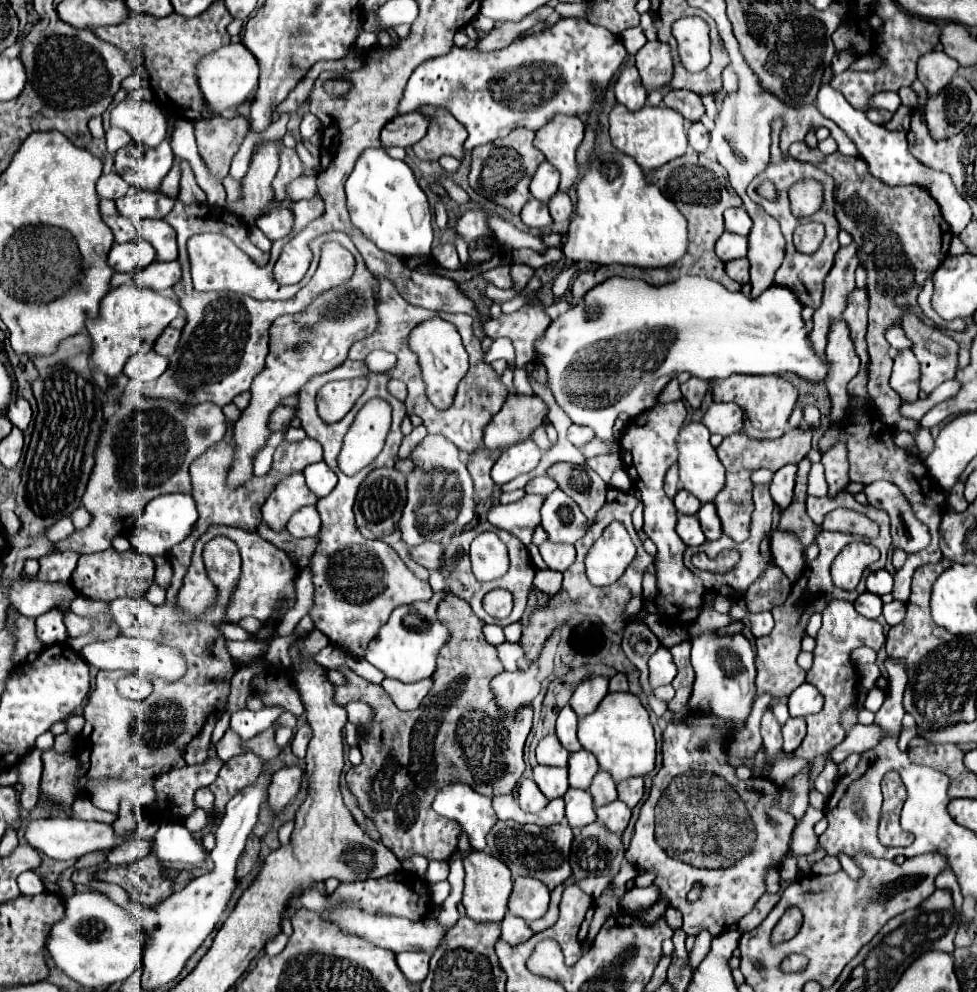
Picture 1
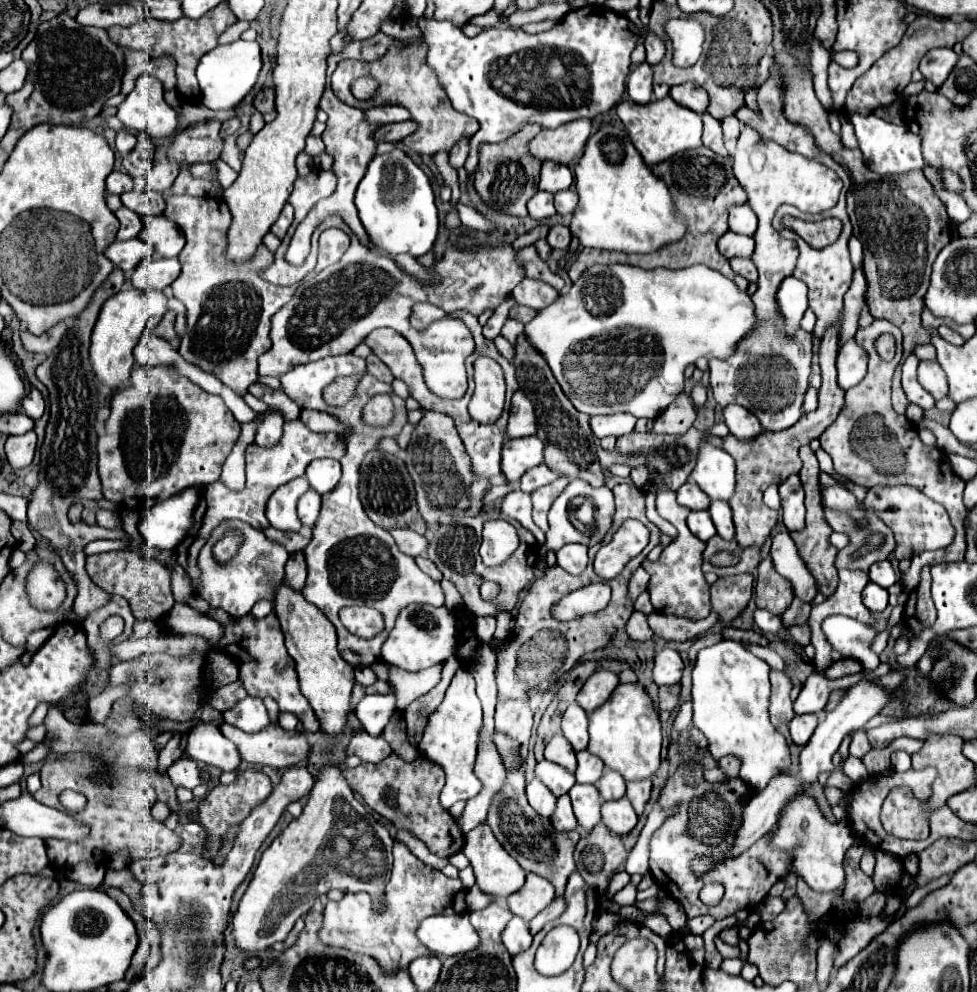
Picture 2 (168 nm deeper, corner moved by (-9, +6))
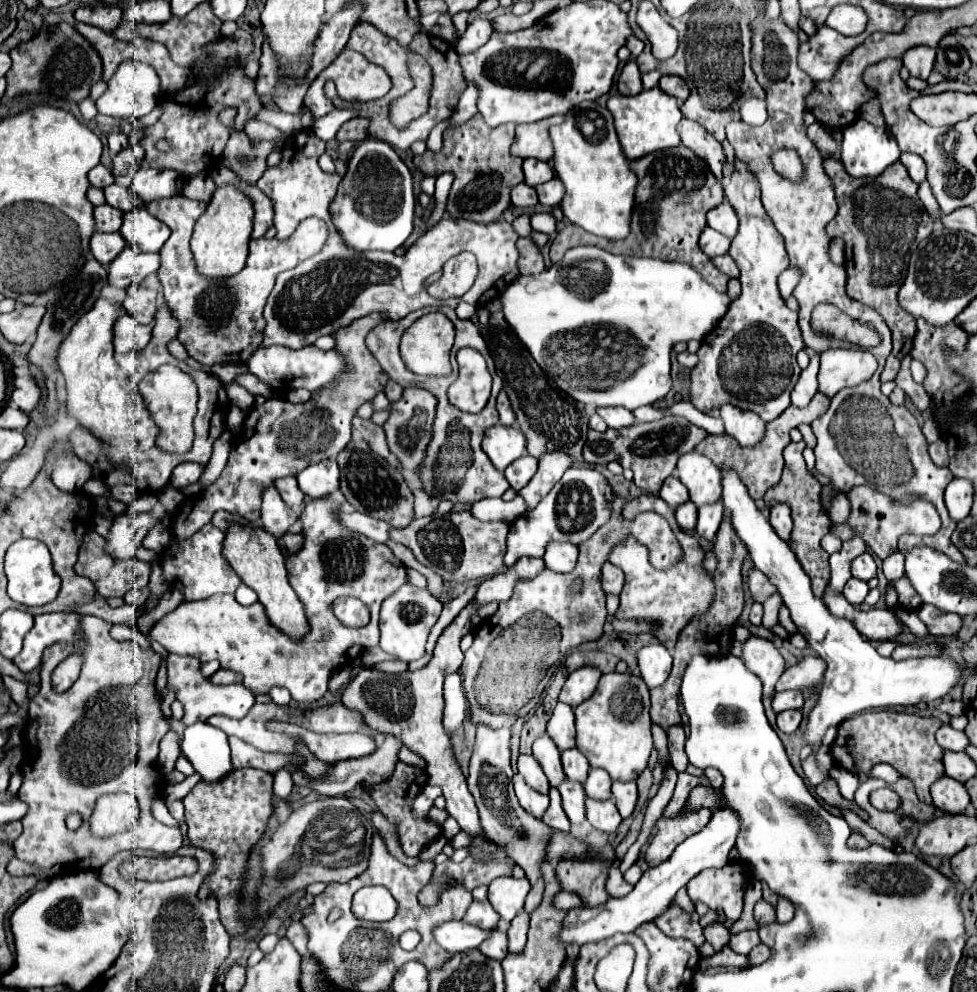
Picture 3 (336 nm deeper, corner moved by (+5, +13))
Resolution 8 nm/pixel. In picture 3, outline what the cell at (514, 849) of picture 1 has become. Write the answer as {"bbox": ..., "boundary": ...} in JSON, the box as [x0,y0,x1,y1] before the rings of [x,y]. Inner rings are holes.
{"bbox":[469,728,551,914],"boundary":[[[477,728],[477,740],[473,746],[473,756],[469,764],[469,792],[475,798],[475,804],[479,808],[479,818],[481,818],[481,828],[485,834],[505,846],[505,852],[525,870],[529,882],[531,882],[531,892],[527,894],[525,900],[525,912],[531,914],[543,900],[543,878],[539,872],[539,862],[545,858],[545,846],[549,842],[551,828],[543,824],[541,820],[533,818],[525,810],[521,810],[517,796],[513,792],[513,770],[509,762],[509,728],[501,730],[491,730],[491,728]]]}

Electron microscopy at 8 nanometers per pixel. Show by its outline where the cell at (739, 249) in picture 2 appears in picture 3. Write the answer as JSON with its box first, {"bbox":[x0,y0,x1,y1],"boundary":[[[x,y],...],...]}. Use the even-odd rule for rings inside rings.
{"bbox":[699,228,731,258],"boundary":[[[705,228],[703,234],[701,234],[701,238],[699,238],[699,246],[701,246],[701,250],[703,250],[709,258],[715,258],[715,256],[725,254],[725,252],[729,250],[729,244],[731,244],[731,240],[725,238],[723,234],[719,234],[719,232],[713,230],[713,228]]]}

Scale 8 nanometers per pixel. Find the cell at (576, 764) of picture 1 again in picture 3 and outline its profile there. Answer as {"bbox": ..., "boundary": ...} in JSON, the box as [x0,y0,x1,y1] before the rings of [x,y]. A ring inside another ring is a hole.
{"bbox":[561,748,589,784],"boundary":[[[577,748],[561,752],[561,762],[563,762],[563,770],[569,780],[581,782],[581,784],[585,782],[587,774],[589,774],[589,762]]]}

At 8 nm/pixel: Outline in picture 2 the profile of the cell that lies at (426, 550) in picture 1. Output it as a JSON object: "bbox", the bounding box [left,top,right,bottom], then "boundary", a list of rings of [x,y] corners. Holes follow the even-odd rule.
{"bbox":[389,529,429,557],"boundary":[[[393,529],[393,531],[389,531],[389,533],[393,535],[395,543],[399,545],[399,549],[401,549],[405,555],[411,555],[411,557],[425,555],[429,541],[427,541],[423,535],[415,533],[415,531],[411,531],[411,529]]]}

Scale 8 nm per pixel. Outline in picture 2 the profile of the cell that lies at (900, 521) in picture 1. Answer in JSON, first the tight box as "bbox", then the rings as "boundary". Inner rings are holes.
{"bbox":[865,485,955,559],"boundary":[[[877,485],[877,487],[871,487],[867,497],[865,497],[865,505],[875,509],[875,513],[895,533],[895,539],[897,539],[895,555],[897,555],[897,559],[905,559],[905,557],[911,559],[913,555],[917,555],[921,551],[947,547],[955,537],[955,529],[949,521],[947,511],[943,509],[943,505],[931,501],[929,497],[925,497],[915,487],[907,487],[907,485],[889,485],[889,487]]]}

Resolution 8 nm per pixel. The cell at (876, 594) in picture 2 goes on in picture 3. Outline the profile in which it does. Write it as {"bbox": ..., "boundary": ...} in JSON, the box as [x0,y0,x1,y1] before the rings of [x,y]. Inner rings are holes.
{"bbox":[843,578,869,604],"boundary":[[[849,578],[849,582],[847,582],[845,588],[843,588],[843,594],[845,594],[845,598],[847,598],[851,604],[863,604],[867,592],[869,592],[867,582],[861,582],[861,580],[857,580],[857,578]]]}

